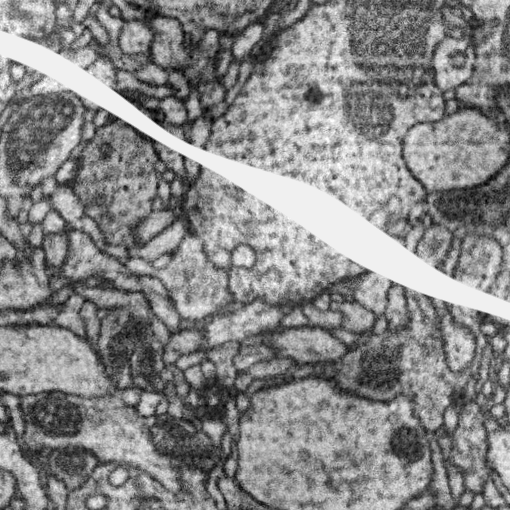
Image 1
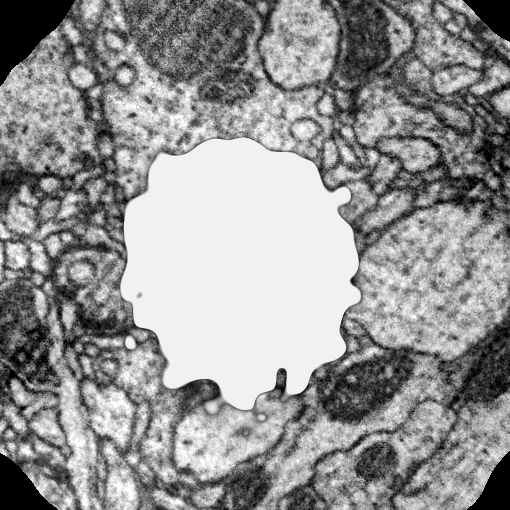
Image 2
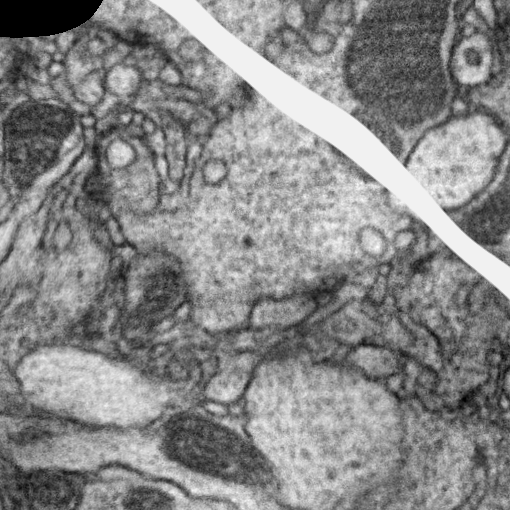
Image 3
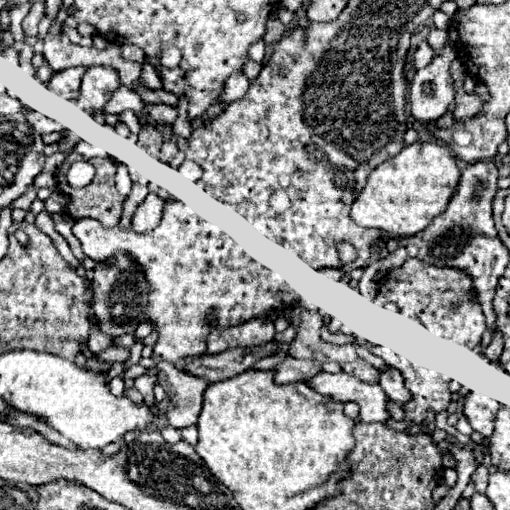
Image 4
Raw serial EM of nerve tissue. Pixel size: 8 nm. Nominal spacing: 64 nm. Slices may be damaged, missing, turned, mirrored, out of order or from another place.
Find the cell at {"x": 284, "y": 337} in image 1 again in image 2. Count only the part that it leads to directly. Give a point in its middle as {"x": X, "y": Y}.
{"x": 392, "y": 205}

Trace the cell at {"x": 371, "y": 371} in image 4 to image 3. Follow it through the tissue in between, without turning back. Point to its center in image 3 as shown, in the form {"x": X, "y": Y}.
{"x": 396, "y": 337}

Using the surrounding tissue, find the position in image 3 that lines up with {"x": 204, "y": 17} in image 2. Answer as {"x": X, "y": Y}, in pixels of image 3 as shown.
{"x": 417, "y": 67}

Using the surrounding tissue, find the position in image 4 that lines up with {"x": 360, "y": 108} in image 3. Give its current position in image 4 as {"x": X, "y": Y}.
{"x": 314, "y": 139}

